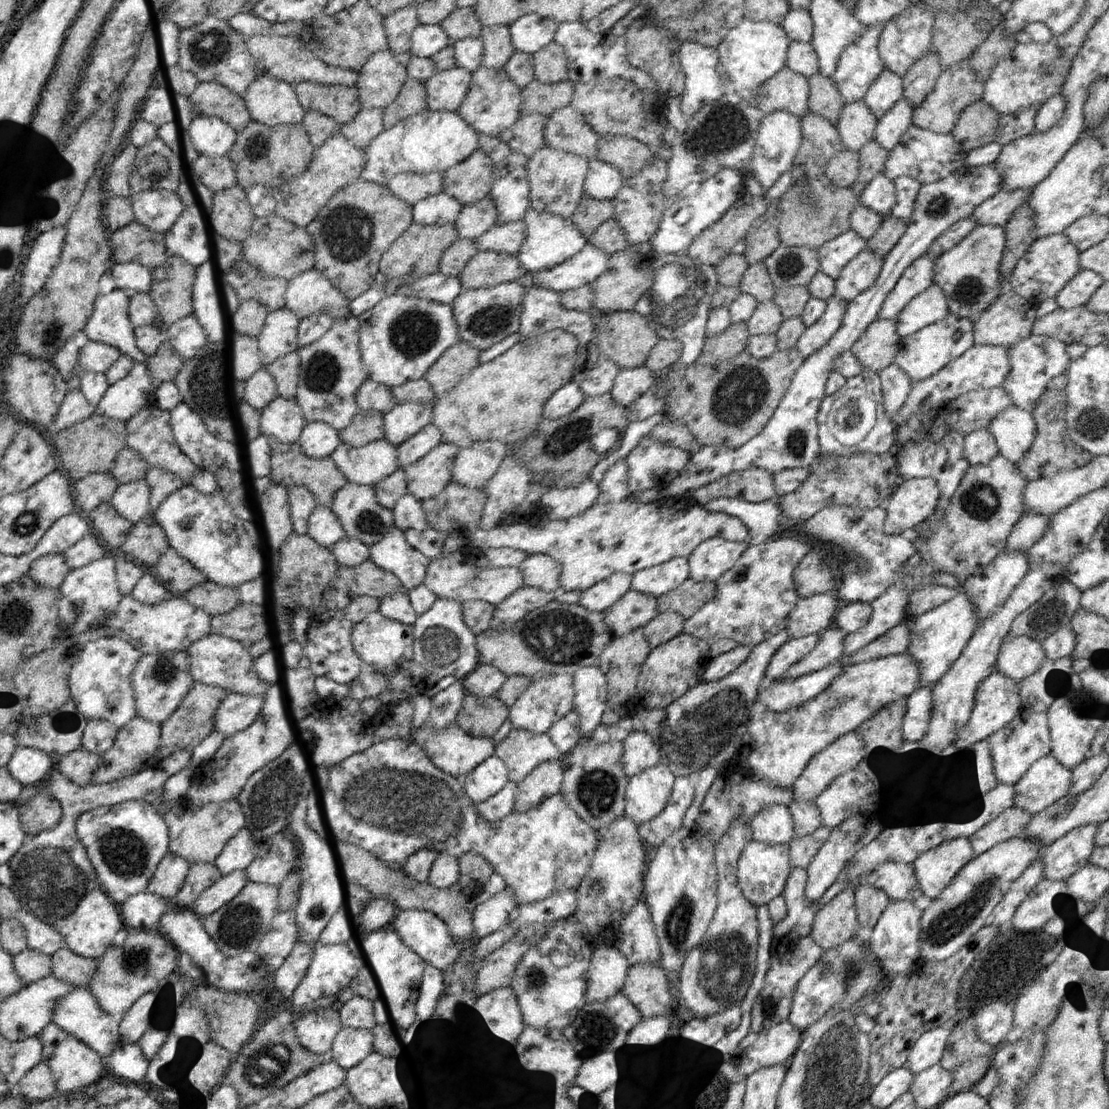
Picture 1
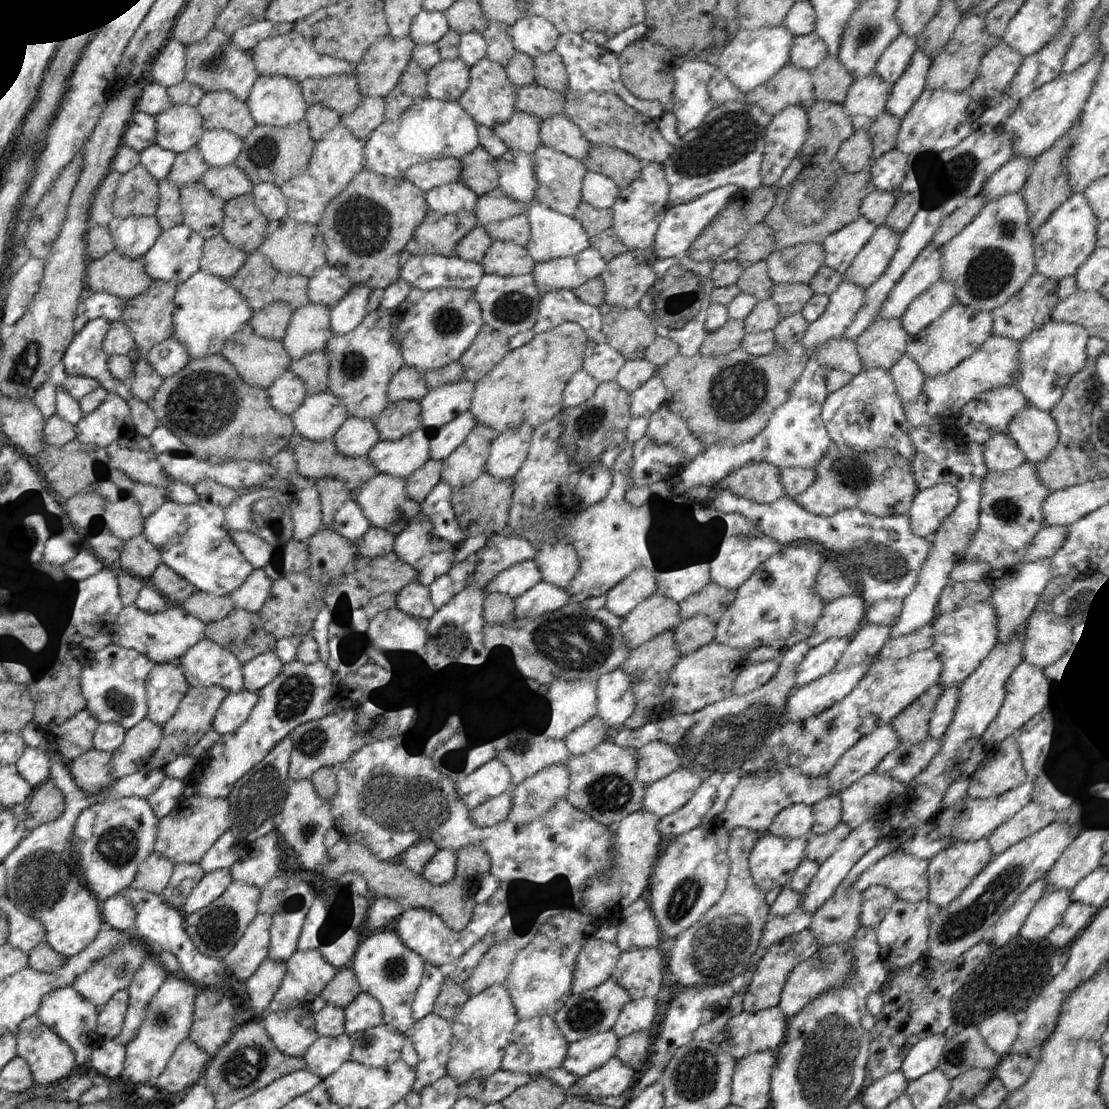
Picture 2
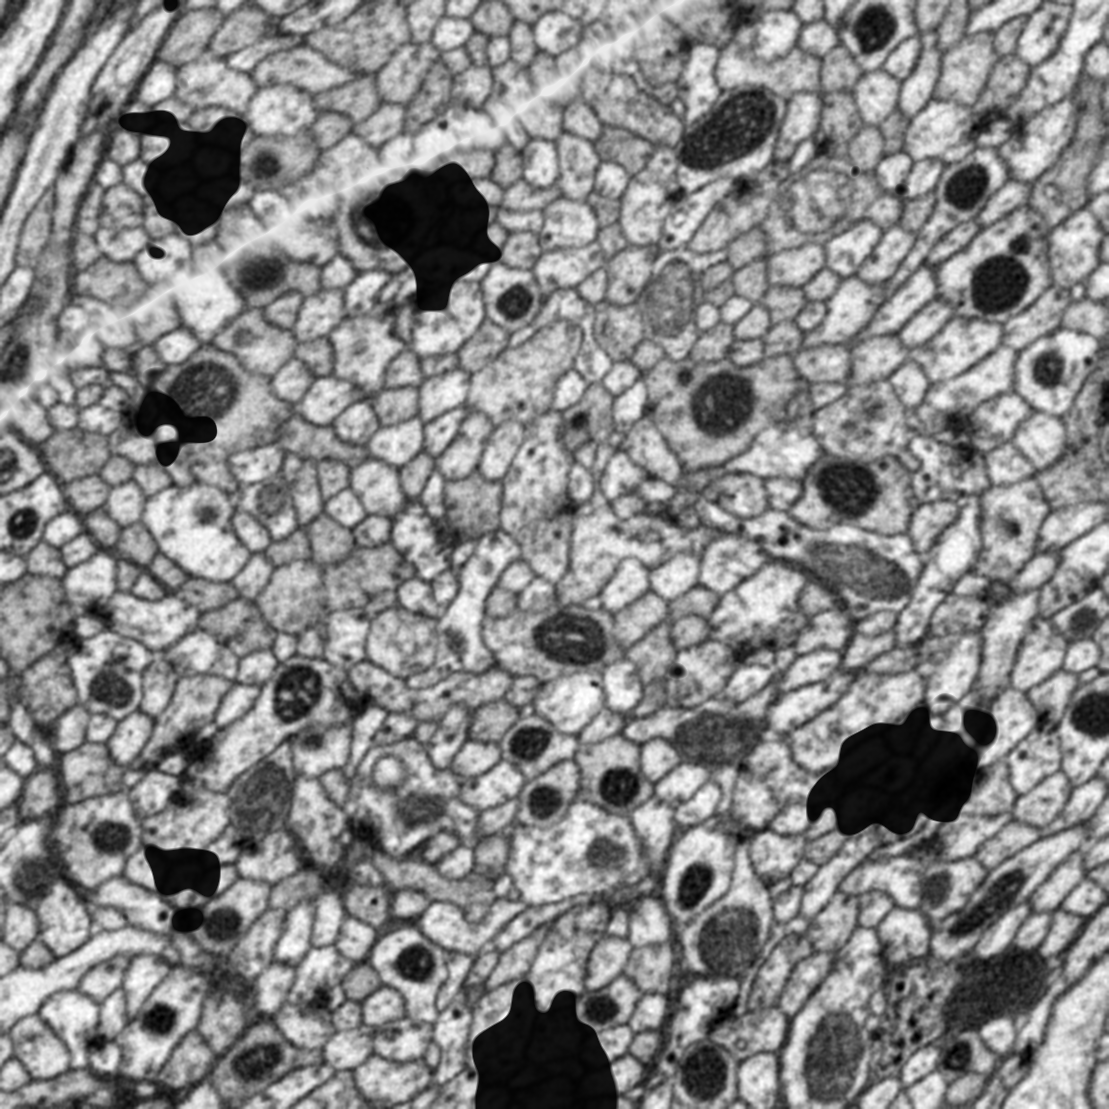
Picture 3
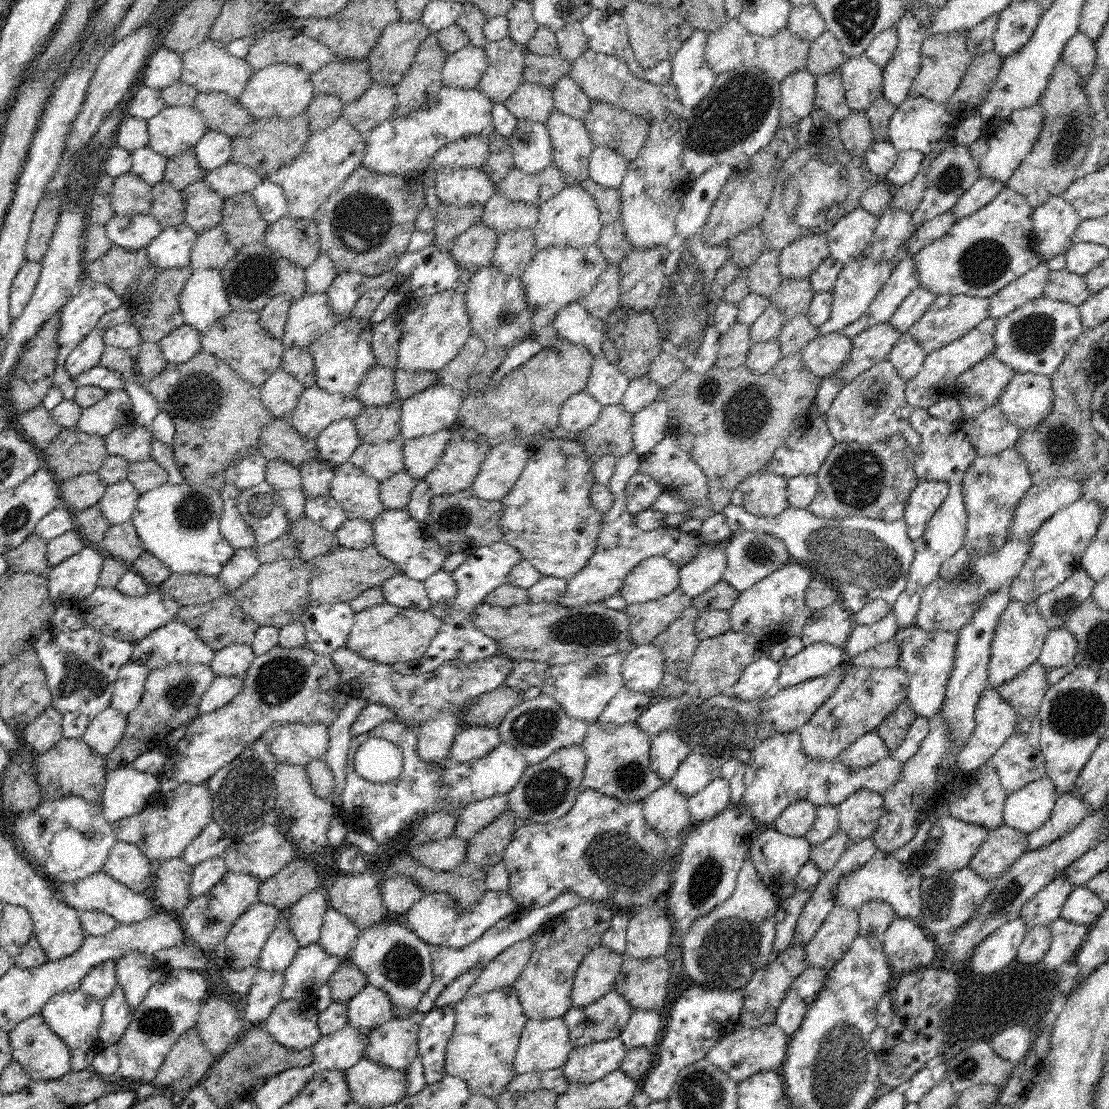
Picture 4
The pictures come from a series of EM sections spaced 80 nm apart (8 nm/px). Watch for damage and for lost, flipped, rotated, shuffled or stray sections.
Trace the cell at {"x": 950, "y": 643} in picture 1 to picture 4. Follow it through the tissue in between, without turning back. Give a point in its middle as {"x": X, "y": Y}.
{"x": 927, "y": 659}

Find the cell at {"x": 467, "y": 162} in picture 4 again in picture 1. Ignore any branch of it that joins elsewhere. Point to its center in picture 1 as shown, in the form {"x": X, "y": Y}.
{"x": 411, "y": 188}

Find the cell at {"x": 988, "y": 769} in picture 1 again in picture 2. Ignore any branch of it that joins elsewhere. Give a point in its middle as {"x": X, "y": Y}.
{"x": 1001, "y": 770}

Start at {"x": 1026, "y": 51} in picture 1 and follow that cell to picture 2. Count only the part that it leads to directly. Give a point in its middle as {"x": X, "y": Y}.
{"x": 1041, "y": 19}

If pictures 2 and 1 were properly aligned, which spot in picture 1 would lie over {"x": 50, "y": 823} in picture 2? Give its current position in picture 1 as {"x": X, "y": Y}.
{"x": 50, "y": 825}

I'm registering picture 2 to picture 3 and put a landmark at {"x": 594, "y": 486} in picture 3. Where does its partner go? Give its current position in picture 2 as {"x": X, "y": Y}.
{"x": 610, "y": 480}

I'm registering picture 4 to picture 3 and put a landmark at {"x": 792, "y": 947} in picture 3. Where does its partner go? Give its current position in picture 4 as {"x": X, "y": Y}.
{"x": 795, "y": 960}

